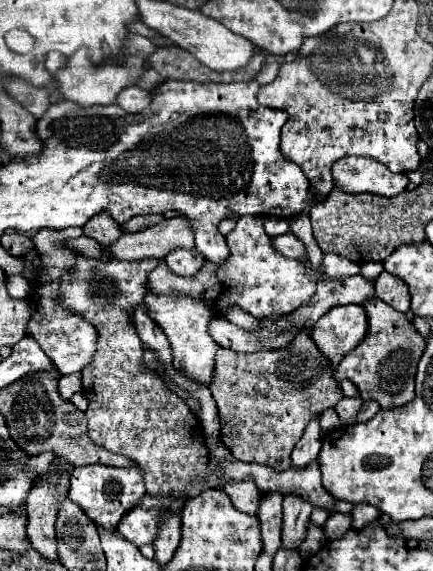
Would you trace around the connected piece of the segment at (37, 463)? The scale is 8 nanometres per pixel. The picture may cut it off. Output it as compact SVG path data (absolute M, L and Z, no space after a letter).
M39 453L39 455L33 455L29 459L29 469L35 469L39 475L45 473L45 469L49 469L49 465L53 463L55 459L55 453Z

